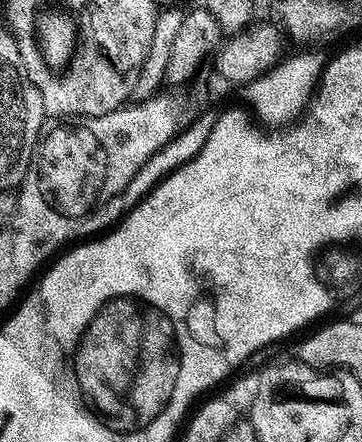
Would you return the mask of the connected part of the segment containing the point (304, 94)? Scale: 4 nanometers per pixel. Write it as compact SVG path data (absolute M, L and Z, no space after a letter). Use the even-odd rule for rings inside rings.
M305 48L297 50L301 52L291 56L286 55L268 72L264 72L258 79L244 85L242 92L252 106L250 109L264 125L271 128L281 128L296 121L304 113L312 99L315 87L320 83L320 76L325 67L321 59L326 56L326 53L315 49Z

